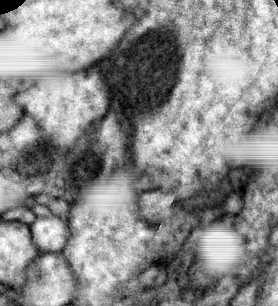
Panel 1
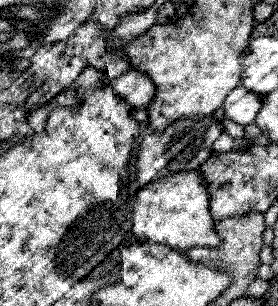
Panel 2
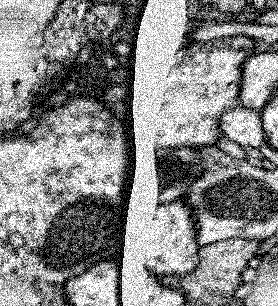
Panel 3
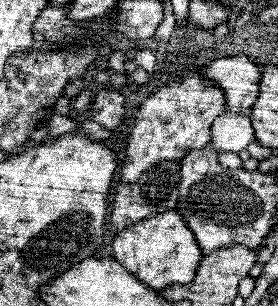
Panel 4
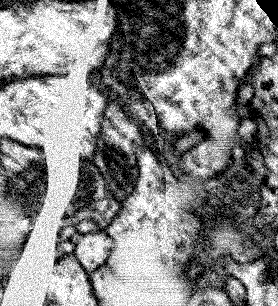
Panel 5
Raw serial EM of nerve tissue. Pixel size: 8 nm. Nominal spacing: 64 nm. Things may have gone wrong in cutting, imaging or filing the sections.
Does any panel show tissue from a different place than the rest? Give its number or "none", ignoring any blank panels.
none

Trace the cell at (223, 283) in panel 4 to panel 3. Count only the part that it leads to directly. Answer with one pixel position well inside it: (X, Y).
(206, 288)

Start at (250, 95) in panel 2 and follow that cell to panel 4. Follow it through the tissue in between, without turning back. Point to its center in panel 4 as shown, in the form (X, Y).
(232, 132)

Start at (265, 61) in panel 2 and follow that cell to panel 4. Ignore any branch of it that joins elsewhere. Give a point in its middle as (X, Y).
(239, 76)

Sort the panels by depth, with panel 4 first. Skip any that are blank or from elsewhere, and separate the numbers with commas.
4, 5, 3, 1, 2

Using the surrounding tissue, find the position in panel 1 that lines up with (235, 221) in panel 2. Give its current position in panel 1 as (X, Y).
(5, 129)

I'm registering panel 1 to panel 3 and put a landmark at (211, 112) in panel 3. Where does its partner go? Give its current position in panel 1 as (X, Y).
(80, 233)

